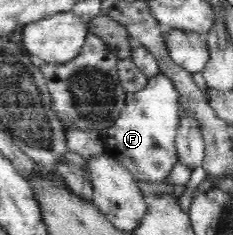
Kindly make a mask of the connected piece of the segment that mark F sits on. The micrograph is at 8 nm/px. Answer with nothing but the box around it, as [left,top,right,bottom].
[99,71,181,183]

